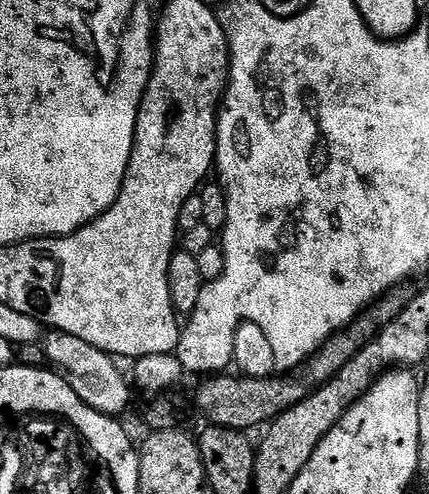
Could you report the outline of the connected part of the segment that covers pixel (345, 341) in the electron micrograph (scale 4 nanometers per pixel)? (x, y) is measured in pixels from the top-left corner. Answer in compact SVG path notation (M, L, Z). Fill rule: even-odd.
M391 292L379 298L369 312L355 318L345 330L334 334L314 354L313 358L303 362L293 372L268 378L248 378L235 376L233 373L230 375L230 372L222 372L217 376L210 376L199 381L202 383L199 384L198 391L194 394L194 402L198 405L199 412L207 418L205 420L207 423L224 428L251 432L250 430L256 429L257 426L265 427L274 419L279 418L288 408L300 404L300 400L308 397L313 390L320 389L325 382L332 380L332 376L336 376L362 348L369 344L371 338L378 333L381 327L387 326L397 317L408 301L407 295L398 293L402 292Z

